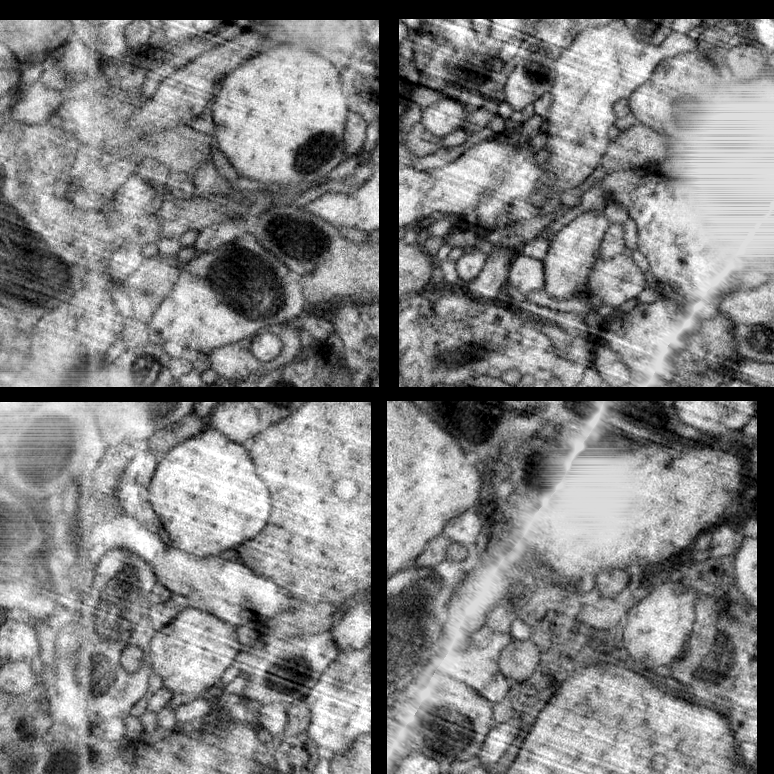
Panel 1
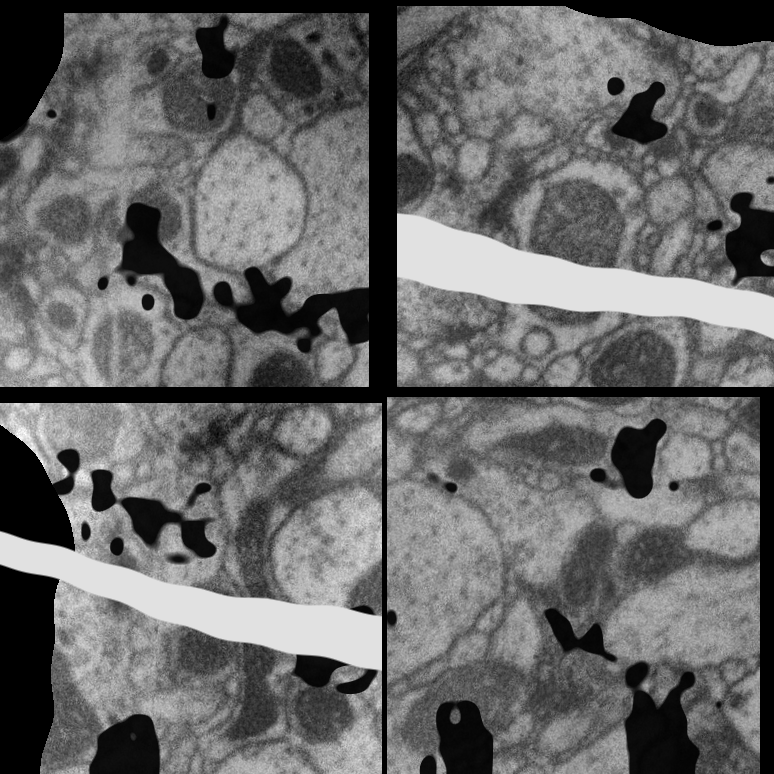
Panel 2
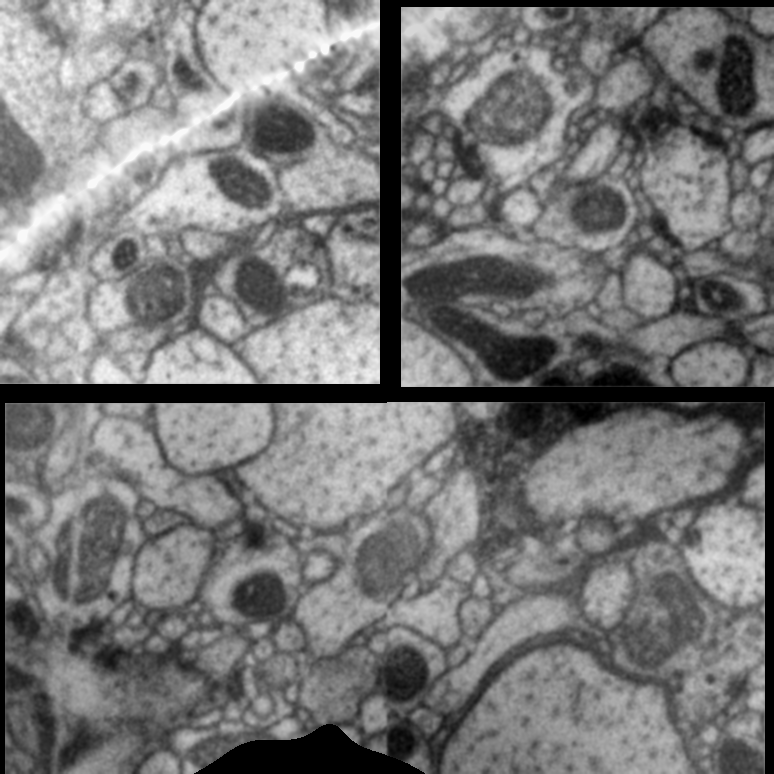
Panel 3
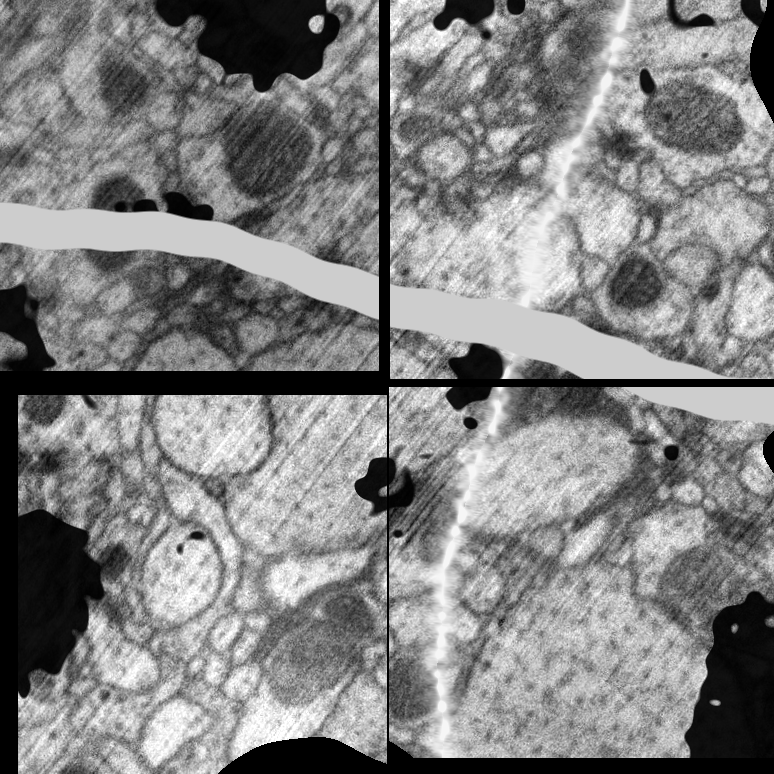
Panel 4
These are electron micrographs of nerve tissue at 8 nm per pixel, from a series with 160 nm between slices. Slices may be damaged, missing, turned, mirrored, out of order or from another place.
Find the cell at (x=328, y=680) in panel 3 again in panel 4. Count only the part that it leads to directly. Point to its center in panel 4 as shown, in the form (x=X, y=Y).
(x=367, y=724)

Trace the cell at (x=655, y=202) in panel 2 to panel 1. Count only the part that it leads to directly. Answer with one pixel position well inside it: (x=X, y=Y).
(x=638, y=147)

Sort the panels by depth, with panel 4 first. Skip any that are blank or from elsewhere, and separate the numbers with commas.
4, 1, 3, 2

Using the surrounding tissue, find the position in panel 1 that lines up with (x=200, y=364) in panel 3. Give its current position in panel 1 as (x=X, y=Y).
(x=208, y=466)

